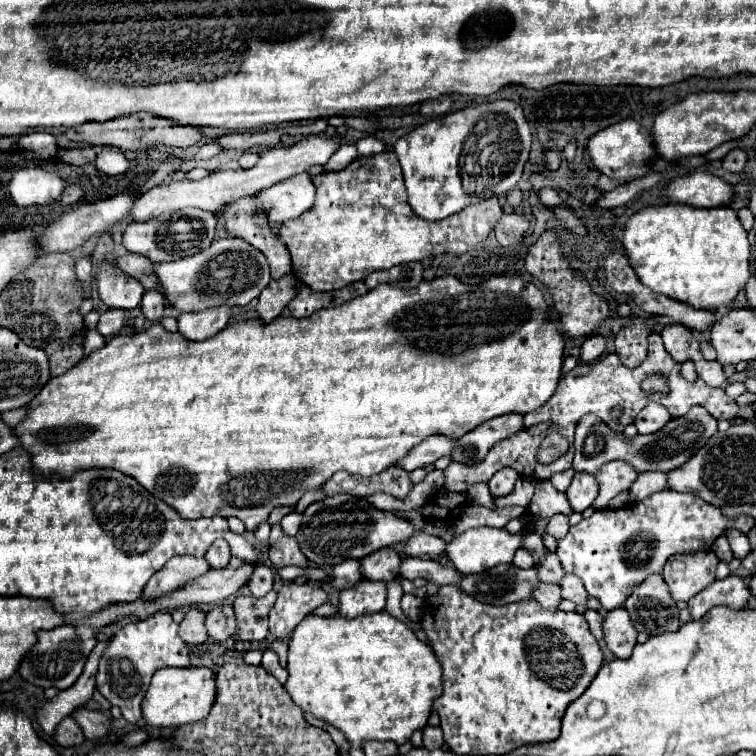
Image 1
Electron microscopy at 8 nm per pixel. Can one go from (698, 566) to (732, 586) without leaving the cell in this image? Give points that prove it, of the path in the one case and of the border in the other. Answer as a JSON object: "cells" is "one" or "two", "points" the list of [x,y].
{"cells":"two","points":[[688,602],[696,594],[711,586],[717,579]]}

